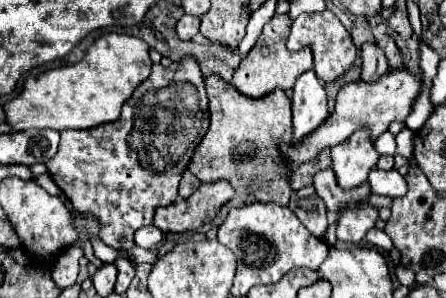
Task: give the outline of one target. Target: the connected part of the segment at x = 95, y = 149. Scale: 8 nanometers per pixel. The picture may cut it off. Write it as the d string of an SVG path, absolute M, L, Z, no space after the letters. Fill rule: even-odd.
M184 58L180 62L172 62L168 68L164 68L162 64L154 64L152 74L140 86L136 86L132 98L126 100L120 120L100 124L90 130L62 130L60 148L56 156L46 162L46 166L52 180L58 184L58 188L64 192L64 196L72 202L72 206L78 212L90 212L96 214L96 218L100 218L100 240L118 250L130 250L134 246L134 232L154 222L154 210L158 206L170 206L178 198L180 178L186 172L196 146L208 132L208 126L208 98L204 88L204 76L200 74L198 62L192 58ZM148 90L154 90L156 102L148 104L154 106L154 114L152 110L146 112L148 122L142 122L142 98Z

